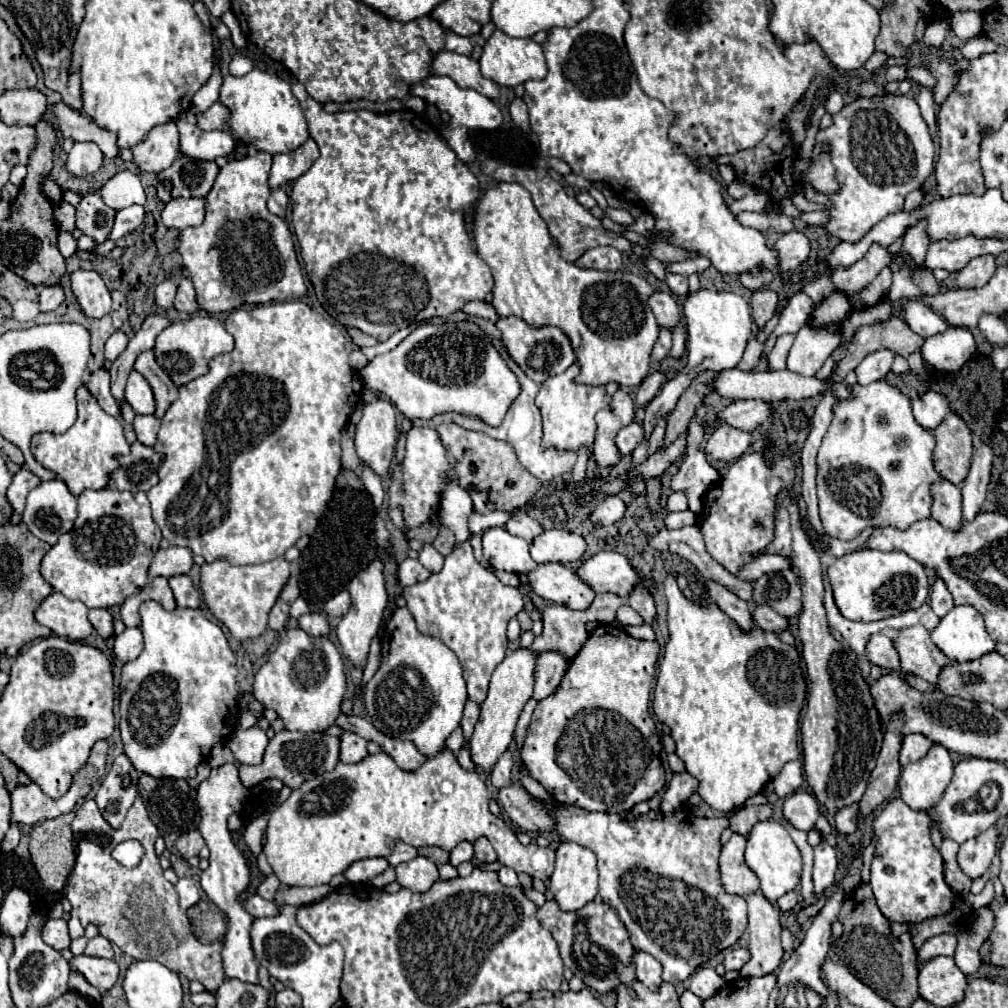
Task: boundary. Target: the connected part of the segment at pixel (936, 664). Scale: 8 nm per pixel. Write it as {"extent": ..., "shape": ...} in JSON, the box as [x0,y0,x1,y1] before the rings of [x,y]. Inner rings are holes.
{"extent":[893,624,949,684],"shape":[[[921,624],[903,628],[893,644],[899,652],[903,672],[913,672],[915,676],[931,684],[939,682],[939,674],[949,664],[949,660],[933,644],[927,628],[923,628]]]}

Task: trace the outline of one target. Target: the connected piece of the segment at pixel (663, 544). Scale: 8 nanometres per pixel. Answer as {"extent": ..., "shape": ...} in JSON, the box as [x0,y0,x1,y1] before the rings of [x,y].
{"extent":[649,526,753,602],"shape":[[[685,526],[681,530],[661,530],[659,534],[655,534],[649,542],[655,550],[669,550],[675,552],[683,558],[687,558],[689,562],[695,564],[695,568],[709,580],[715,580],[719,584],[723,584],[725,588],[729,588],[731,592],[735,592],[741,600],[745,602],[753,602],[751,600],[751,588],[753,588],[753,580],[743,580],[737,578],[735,574],[727,572],[721,564],[717,564],[707,552],[705,552],[705,544],[703,544],[703,536],[697,530],[697,526]]]}

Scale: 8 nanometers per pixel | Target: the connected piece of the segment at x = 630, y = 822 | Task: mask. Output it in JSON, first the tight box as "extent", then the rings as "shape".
{"extent":[543,772,747,984],"shape":[[[683,772],[675,774],[665,788],[665,796],[659,804],[659,816],[655,820],[643,820],[643,816],[623,818],[619,814],[589,812],[579,806],[561,804],[551,798],[551,804],[543,804],[555,816],[555,832],[561,840],[571,840],[591,848],[597,856],[597,868],[601,872],[599,896],[601,900],[619,912],[631,944],[635,950],[651,954],[663,966],[663,980],[671,984],[685,982],[701,964],[719,954],[721,950],[733,946],[747,928],[747,904],[741,896],[731,896],[723,890],[719,878],[719,852],[721,832],[727,826],[727,818],[699,818],[685,808],[687,798],[695,792],[697,780]]]}

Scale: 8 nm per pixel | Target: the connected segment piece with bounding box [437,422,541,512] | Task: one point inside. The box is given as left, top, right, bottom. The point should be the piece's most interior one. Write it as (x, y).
(488, 469)

